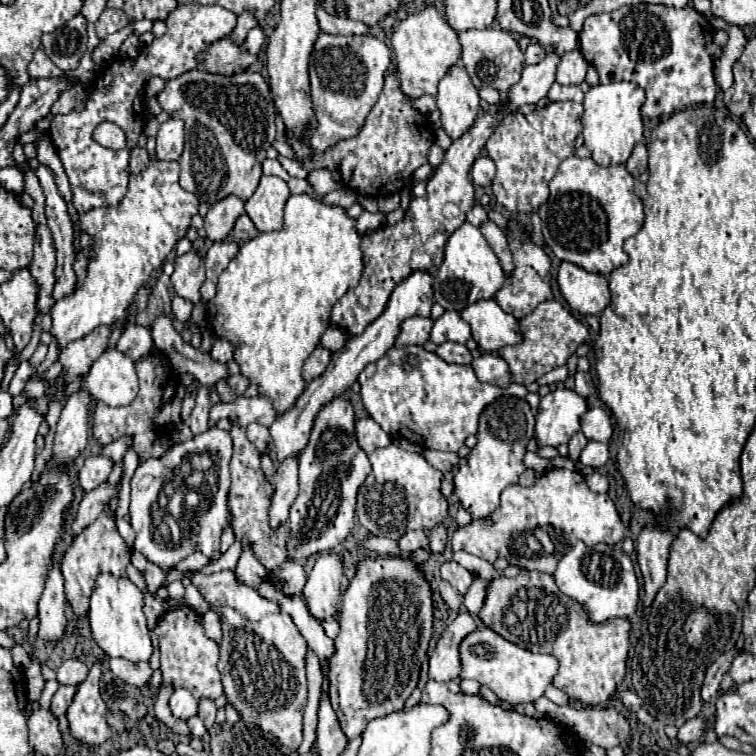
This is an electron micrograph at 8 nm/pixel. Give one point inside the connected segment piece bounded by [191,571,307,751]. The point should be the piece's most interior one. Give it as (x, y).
(262, 663)

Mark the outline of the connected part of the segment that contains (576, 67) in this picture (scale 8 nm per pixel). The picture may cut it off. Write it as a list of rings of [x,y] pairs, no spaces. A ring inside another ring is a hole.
[[[579,51],[565,53],[557,65],[557,83],[561,85],[581,85],[587,73],[587,61]]]

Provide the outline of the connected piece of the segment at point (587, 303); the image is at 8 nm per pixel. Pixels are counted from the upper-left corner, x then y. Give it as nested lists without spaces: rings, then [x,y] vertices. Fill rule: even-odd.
[[[563,261],[559,267],[559,289],[569,307],[581,315],[599,315],[607,307],[609,287],[599,273],[587,273],[583,267]]]

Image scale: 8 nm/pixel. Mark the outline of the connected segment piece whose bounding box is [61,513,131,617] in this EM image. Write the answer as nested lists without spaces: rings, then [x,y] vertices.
[[[101,513],[91,525],[87,525],[67,547],[63,559],[61,559],[61,573],[65,579],[65,595],[69,605],[73,607],[75,615],[87,615],[89,611],[89,597],[95,589],[95,579],[101,573],[111,573],[115,577],[125,577],[125,567],[129,563],[131,549],[125,545],[121,539],[115,521],[107,515]]]

